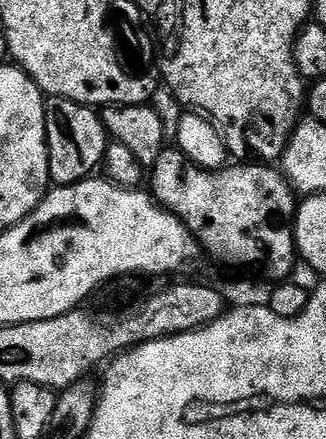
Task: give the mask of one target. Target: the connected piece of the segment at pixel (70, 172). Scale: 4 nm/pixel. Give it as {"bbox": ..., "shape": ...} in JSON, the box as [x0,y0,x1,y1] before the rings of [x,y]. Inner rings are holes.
{"bbox":[46,98,110,187],"shape":[[[48,98],[46,112],[46,140],[48,141],[48,176],[57,187],[72,186],[97,173],[103,163],[104,152],[110,139],[104,129],[101,115],[93,107],[83,106],[74,100]]]}

